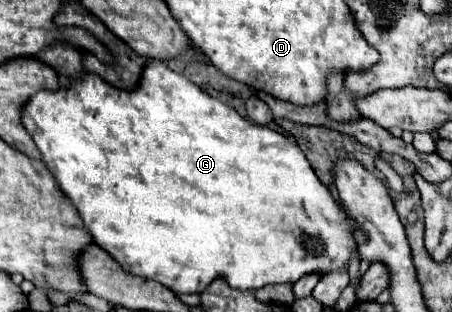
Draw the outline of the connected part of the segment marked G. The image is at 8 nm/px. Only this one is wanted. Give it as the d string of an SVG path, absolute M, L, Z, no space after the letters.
M152 59L146 65L140 87L132 93L120 91L92 73L86 73L82 81L74 81L70 89L38 91L26 103L22 111L22 121L32 135L36 147L40 149L46 167L56 177L62 193L76 205L96 245L106 249L124 267L124 271L138 277L154 279L164 287L172 289L174 293L202 293L214 279L224 279L232 289L240 291L254 291L274 283L294 283L308 273L326 275L338 269L348 269L352 253L358 251L358 243L354 239L354 231L358 229L358 225L344 213L344 209L332 197L330 189L324 187L324 183L316 177L314 169L310 167L308 159L296 143L288 141L282 133L266 125L262 127L250 123L229 105L200 91L200 87L196 87L190 79L170 71L162 61Z

